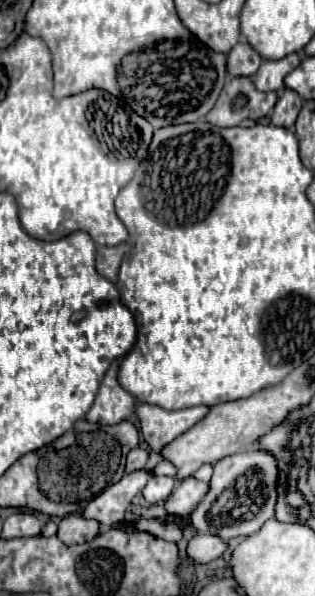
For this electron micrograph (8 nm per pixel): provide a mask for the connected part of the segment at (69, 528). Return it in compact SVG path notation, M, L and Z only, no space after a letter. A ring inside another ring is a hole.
M77 514L65 516L65 518L59 522L59 530L57 530L59 540L61 540L63 544L67 544L67 546L89 542L89 540L95 538L97 534L99 534L99 522L95 522L95 520L85 520L83 516L77 516Z

